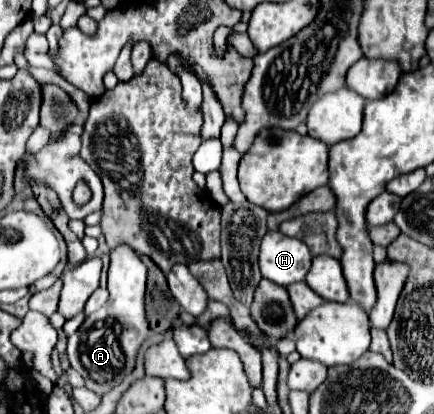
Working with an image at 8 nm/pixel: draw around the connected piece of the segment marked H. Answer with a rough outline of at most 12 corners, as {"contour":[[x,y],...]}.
{"contour":[[280,231],[262,239],[258,261],[282,287],[304,281],[312,253]]}

